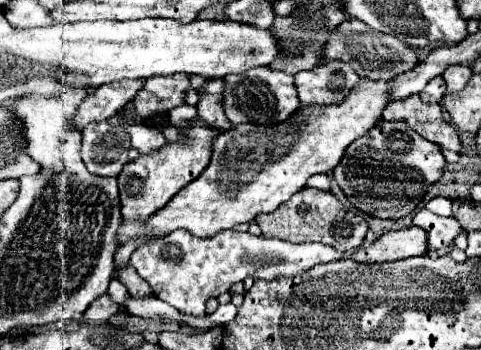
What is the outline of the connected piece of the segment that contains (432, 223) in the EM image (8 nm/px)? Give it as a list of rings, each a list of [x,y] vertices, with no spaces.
[[[419,210],[413,218],[413,224],[415,226],[421,226],[423,230],[427,230],[429,234],[429,248],[433,250],[439,250],[443,246],[449,246],[453,244],[453,240],[463,234],[465,230],[461,228],[459,220],[455,218],[443,218],[443,216],[437,216],[429,210]]]

